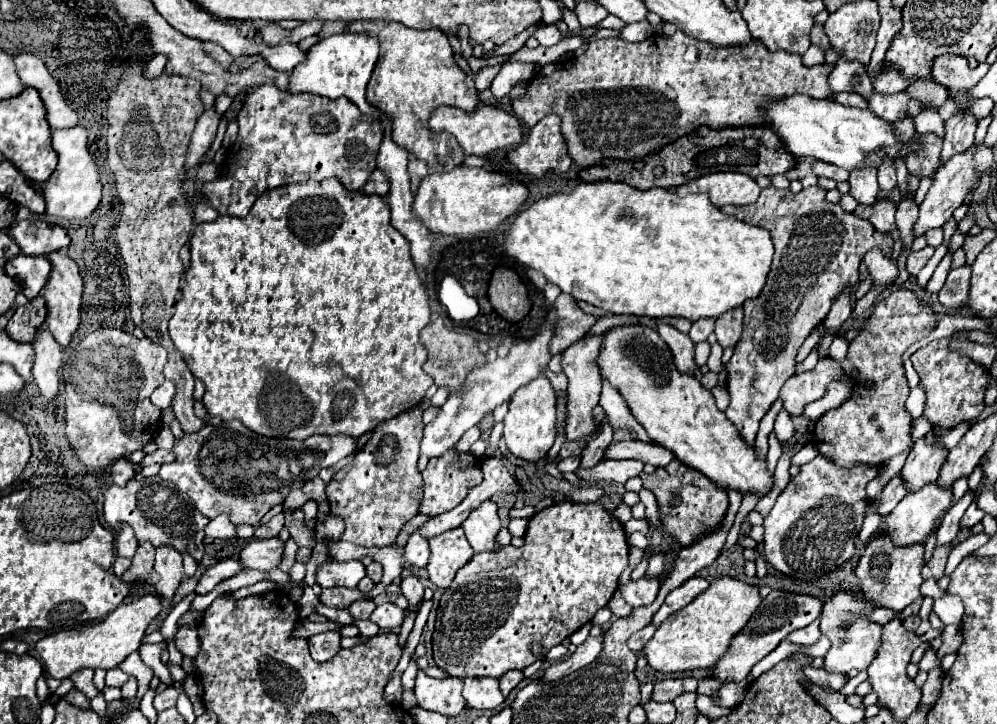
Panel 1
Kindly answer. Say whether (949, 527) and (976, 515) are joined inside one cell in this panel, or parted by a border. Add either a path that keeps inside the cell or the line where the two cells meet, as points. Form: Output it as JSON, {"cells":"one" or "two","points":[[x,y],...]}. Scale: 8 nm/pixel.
{"cells":"two","points":[[961,529],[960,520],[962,519],[964,512],[966,512],[966,510],[968,509],[968,506],[970,506],[970,504],[973,501],[975,501]]}

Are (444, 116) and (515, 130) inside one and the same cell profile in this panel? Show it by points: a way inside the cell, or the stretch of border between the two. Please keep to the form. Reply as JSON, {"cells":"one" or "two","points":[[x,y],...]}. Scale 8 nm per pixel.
{"cells":"one","points":[[459,120]]}

